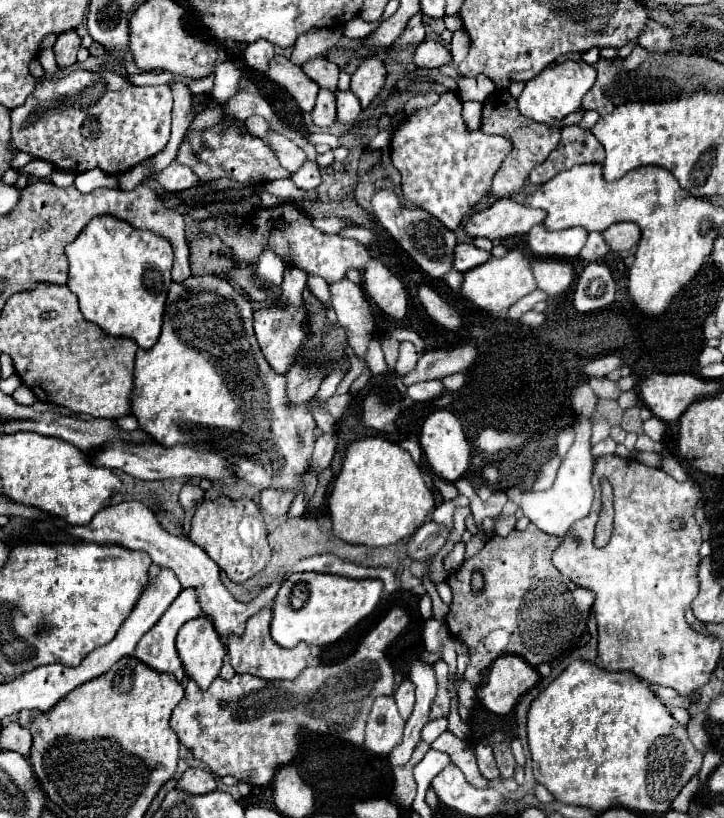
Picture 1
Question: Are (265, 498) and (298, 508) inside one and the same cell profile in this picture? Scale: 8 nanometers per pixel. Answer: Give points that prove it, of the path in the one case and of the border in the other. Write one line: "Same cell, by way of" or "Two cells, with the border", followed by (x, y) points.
Two cells, with the border (288, 514), (292, 501), (295, 499), (297, 492)

